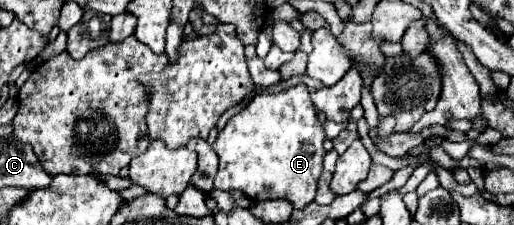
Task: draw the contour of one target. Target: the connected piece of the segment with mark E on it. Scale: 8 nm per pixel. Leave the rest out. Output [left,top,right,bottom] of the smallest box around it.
[211,85,325,209]

